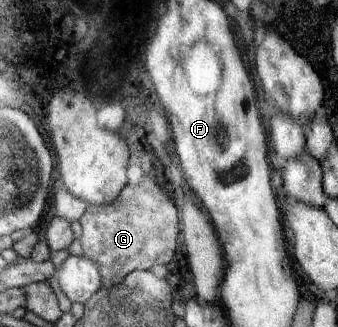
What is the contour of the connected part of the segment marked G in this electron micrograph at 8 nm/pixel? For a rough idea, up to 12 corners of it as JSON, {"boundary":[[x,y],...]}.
{"boundary":[[153,180],[88,204],[102,287],[173,260],[177,208]]}

